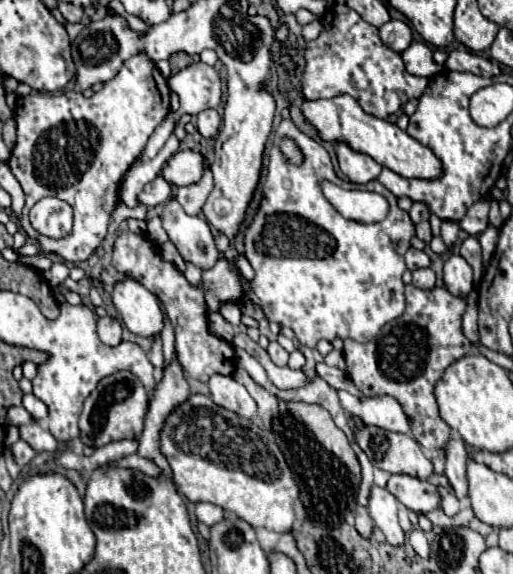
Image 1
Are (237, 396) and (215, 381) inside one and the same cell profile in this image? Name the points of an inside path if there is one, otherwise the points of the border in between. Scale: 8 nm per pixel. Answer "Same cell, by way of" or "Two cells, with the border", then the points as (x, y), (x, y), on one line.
Same cell, by way of (225, 391)

